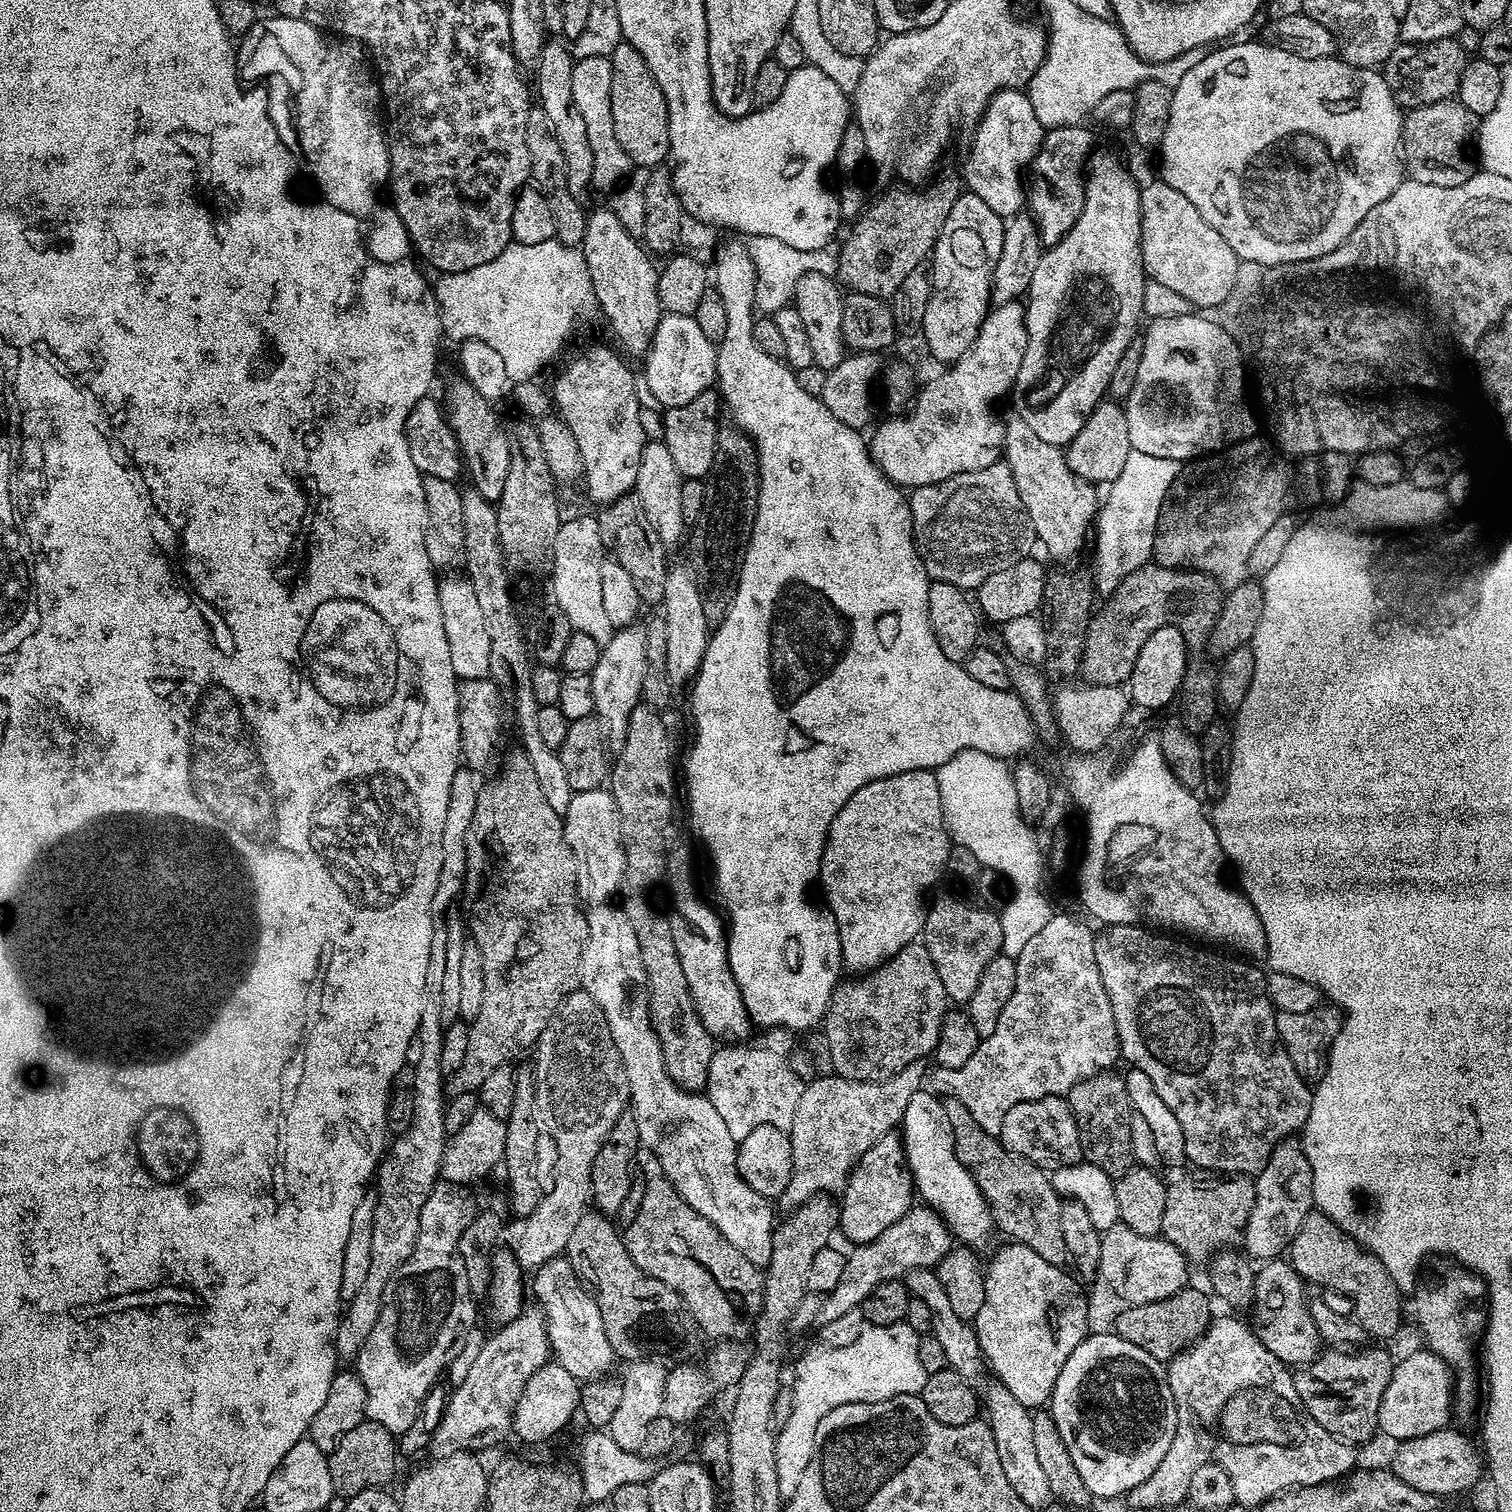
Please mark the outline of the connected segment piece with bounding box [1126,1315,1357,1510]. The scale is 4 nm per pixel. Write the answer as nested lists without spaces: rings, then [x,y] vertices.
[[[1217,1315],[1212,1323],[1208,1325],[1203,1336],[1199,1336],[1189,1348],[1185,1348],[1183,1352],[1178,1353],[1177,1356],[1173,1356],[1171,1360],[1167,1361],[1170,1394],[1174,1398],[1174,1406],[1176,1407],[1174,1438],[1170,1442],[1170,1450],[1166,1450],[1166,1458],[1162,1458],[1162,1462],[1158,1462],[1158,1470],[1154,1470],[1154,1474],[1150,1474],[1150,1478],[1146,1478],[1146,1482],[1142,1482],[1142,1486],[1138,1486],[1133,1492],[1128,1493],[1126,1497],[1127,1503],[1132,1503],[1136,1508],[1168,1508],[1171,1504],[1185,1503],[1190,1490],[1190,1478],[1194,1474],[1194,1470],[1198,1470],[1198,1466],[1203,1464],[1214,1463],[1223,1466],[1226,1474],[1230,1474],[1230,1486],[1234,1490],[1235,1503],[1244,1505],[1245,1509],[1248,1510],[1254,1510],[1258,1505],[1265,1504],[1275,1496],[1294,1488],[1309,1488],[1314,1484],[1331,1484],[1339,1481],[1339,1476],[1341,1478],[1347,1477],[1357,1467],[1357,1449],[1349,1444],[1348,1441],[1339,1440],[1337,1436],[1330,1434],[1330,1430],[1318,1426],[1318,1422],[1314,1422],[1314,1418],[1298,1398],[1293,1373],[1289,1371],[1282,1361],[1274,1358],[1274,1354],[1270,1354],[1270,1350],[1266,1350],[1264,1343],[1257,1338],[1255,1331],[1245,1321],[1244,1324],[1240,1320],[1235,1320],[1232,1316]]]

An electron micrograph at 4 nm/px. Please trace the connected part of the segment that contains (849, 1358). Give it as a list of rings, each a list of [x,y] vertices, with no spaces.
[[[903,1322],[890,1326],[868,1324],[858,1334],[858,1338],[850,1342],[850,1346],[815,1346],[801,1354],[796,1373],[790,1379],[793,1409],[776,1432],[776,1465],[781,1497],[790,1497],[794,1490],[798,1490],[802,1470],[806,1470],[808,1457],[812,1454],[814,1430],[818,1430],[818,1422],[830,1414],[834,1406],[846,1406],[850,1402],[873,1404],[895,1396],[923,1393],[929,1375],[922,1368],[919,1358],[921,1337],[921,1333]]]

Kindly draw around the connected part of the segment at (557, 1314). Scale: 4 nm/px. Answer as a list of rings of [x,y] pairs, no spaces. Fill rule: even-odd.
[[[557,1258],[535,1269],[530,1280],[530,1292],[536,1295],[535,1303],[548,1323],[548,1346],[555,1363],[562,1365],[581,1382],[601,1379],[608,1374],[614,1361],[610,1338],[606,1338],[606,1326],[602,1326],[602,1314],[591,1291],[582,1283],[572,1263]]]

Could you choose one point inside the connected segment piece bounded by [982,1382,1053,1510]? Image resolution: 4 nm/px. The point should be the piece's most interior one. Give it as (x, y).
(1011, 1423)

